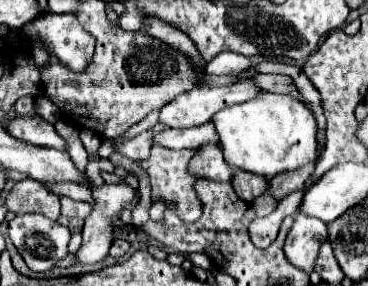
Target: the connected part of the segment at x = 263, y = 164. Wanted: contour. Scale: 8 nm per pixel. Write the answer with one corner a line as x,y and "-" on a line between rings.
262,89
254,99
218,111
212,117
212,123
220,135
220,147
226,163
236,169
274,177
280,171
302,167
318,157
316,119
304,103
290,95
276,95

